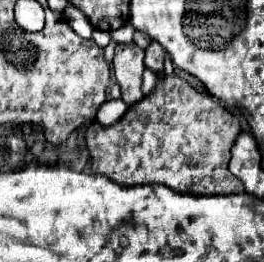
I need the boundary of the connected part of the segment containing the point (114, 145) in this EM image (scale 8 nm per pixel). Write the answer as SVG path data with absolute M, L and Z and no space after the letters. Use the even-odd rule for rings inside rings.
M160 78L156 88L140 102L130 106L128 112L114 126L102 128L98 124L92 124L86 130L86 148L92 158L92 172L110 178L118 186L164 184L174 192L188 192L198 196L230 196L244 192L242 182L234 178L228 170L230 148L238 134L238 118L216 98L198 92L184 80L176 80L168 86Z

